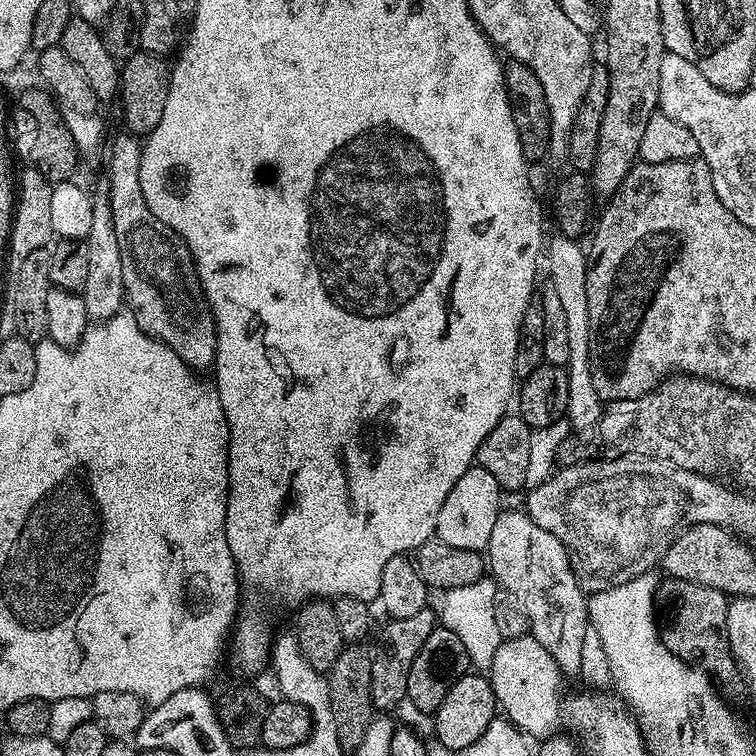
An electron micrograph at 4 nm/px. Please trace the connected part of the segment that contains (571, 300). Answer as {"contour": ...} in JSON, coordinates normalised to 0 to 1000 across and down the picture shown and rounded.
{"contour":[[[726,311],[722,317],[722,344],[725,339],[725,365],[730,369],[728,381],[738,389],[750,425],[750,450],[754,452],[754,474],[749,483],[754,526],[749,556],[758,567],[787,567],[796,546],[794,522],[786,516],[780,500],[780,403],[775,399],[775,362],[778,361],[778,339],[766,328],[763,319],[754,312]]]}

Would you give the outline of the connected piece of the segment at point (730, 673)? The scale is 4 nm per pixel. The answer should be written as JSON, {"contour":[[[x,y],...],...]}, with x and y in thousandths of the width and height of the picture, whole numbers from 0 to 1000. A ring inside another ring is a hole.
{"contour":[[[888,765],[880,769],[870,778],[872,803],[884,804],[884,816],[880,820],[877,816],[873,831],[873,848],[899,873],[931,885],[948,901],[975,898],[974,873],[968,869],[960,839],[964,790],[939,775]]]}

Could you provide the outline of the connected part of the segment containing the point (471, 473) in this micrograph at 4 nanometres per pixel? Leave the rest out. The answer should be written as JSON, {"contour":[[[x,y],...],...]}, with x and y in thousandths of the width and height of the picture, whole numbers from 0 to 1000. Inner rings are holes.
{"contour":[[[635,615],[619,619],[615,627],[601,640],[595,653],[590,656],[585,673],[579,677],[575,710],[590,717],[593,722],[611,728],[642,729],[647,720],[648,705],[664,675],[661,668],[664,648],[653,630]]]}

